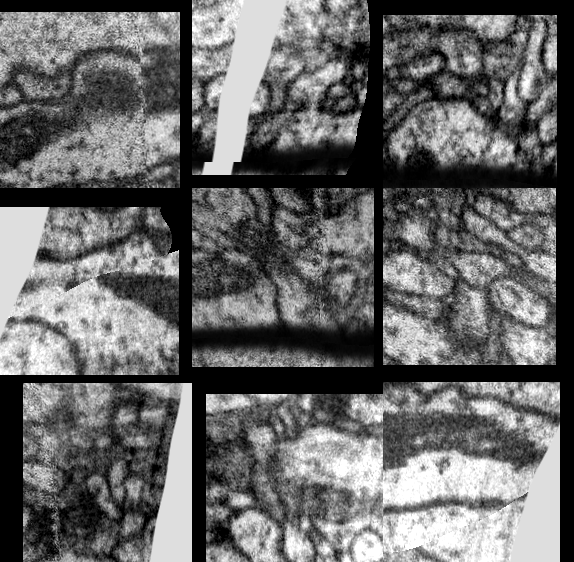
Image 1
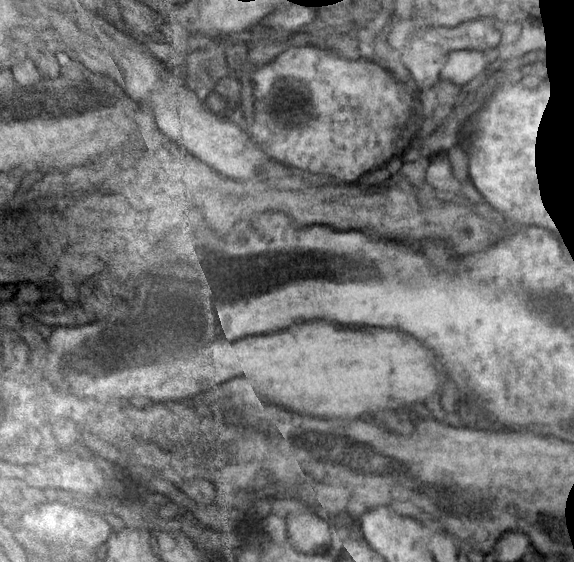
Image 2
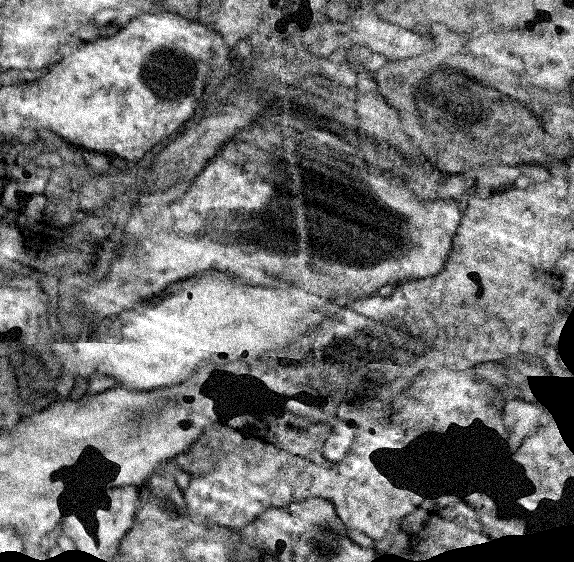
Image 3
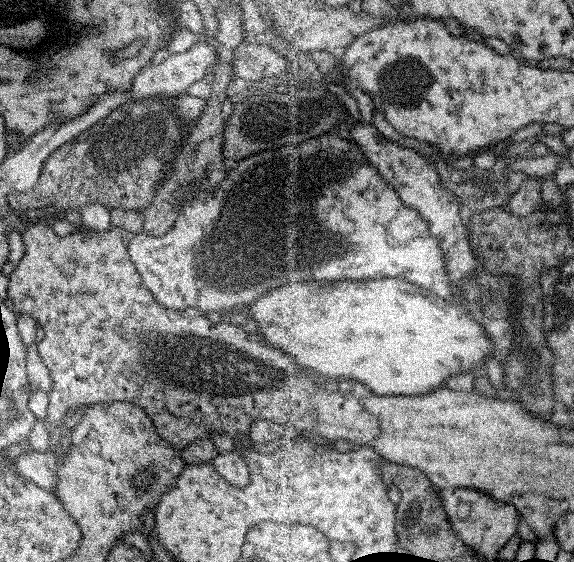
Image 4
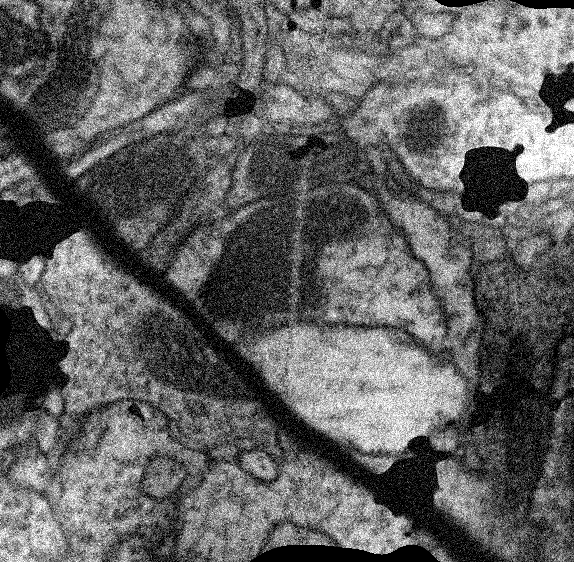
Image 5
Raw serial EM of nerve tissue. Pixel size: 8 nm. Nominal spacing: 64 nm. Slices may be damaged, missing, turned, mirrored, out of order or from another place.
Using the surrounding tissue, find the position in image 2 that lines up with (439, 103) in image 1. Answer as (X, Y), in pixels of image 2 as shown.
(312, 49)

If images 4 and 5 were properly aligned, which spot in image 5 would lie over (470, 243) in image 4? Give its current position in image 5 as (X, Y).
(477, 296)

